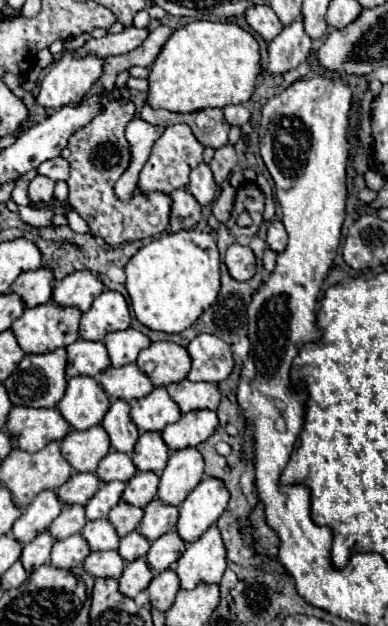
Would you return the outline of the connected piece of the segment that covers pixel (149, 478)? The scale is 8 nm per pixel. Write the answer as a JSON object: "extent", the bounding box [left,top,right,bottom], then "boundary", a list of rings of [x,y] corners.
{"extent":[123,471,159,507],"boundary":[[[139,471],[133,479],[127,481],[127,489],[123,491],[123,501],[135,505],[135,507],[145,507],[151,499],[157,495],[157,485],[159,485],[159,475],[153,471]]]}

